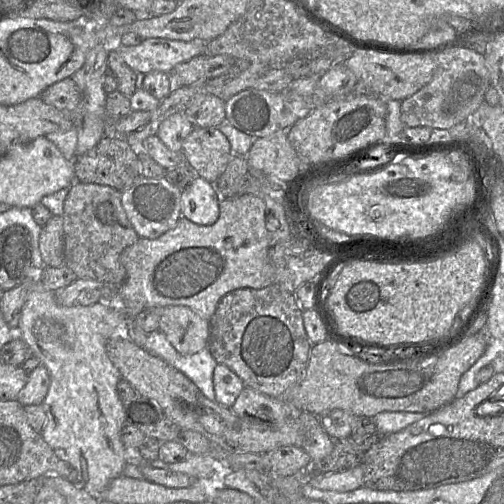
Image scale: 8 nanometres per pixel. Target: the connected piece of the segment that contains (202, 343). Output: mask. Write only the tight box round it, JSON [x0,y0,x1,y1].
[146,306,209,356]

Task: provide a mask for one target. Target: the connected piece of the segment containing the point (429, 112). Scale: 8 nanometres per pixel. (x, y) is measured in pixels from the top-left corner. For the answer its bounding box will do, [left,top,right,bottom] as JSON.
[401,44,491,130]

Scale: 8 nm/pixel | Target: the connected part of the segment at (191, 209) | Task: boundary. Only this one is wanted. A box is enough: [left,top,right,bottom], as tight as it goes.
[181,177,220,226]

